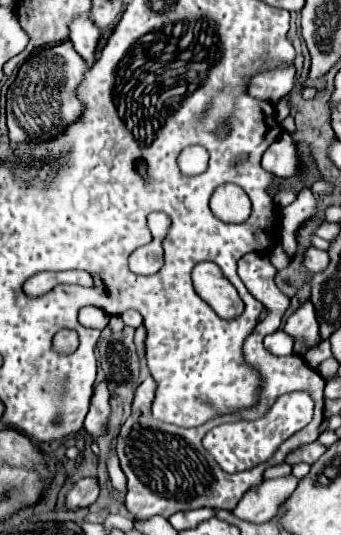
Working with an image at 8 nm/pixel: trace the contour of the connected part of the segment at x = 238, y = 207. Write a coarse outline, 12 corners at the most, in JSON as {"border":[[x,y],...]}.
{"border":[[238,185],[214,191],[210,209],[226,223],[243,223],[251,201]]}

